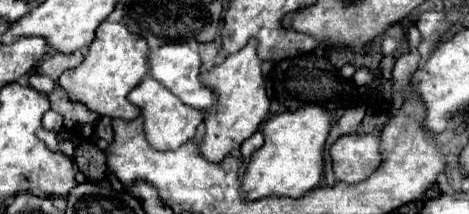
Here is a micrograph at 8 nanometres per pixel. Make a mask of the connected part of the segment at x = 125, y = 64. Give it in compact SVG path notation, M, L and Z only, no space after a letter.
M102 22L96 30L96 38L90 44L90 52L84 58L84 62L72 70L68 78L68 94L72 100L84 102L88 108L92 108L98 114L110 116L110 118L122 118L122 120L134 120L140 116L140 108L128 102L128 92L148 74L148 44L128 32L128 28L122 22Z

